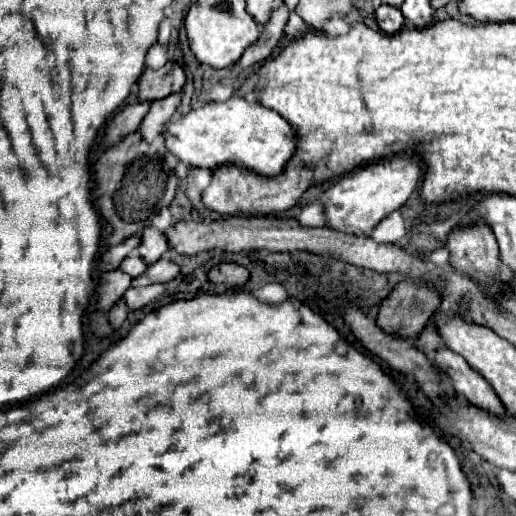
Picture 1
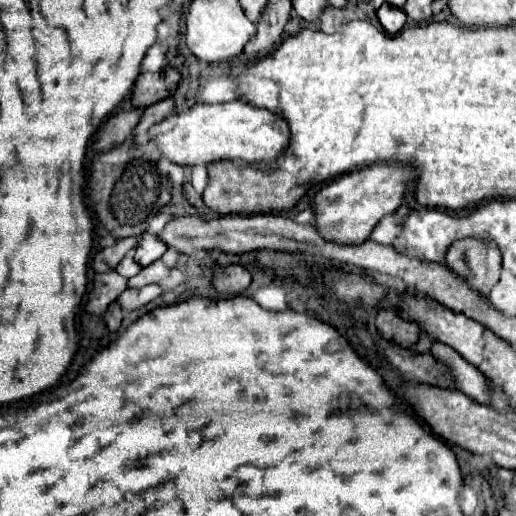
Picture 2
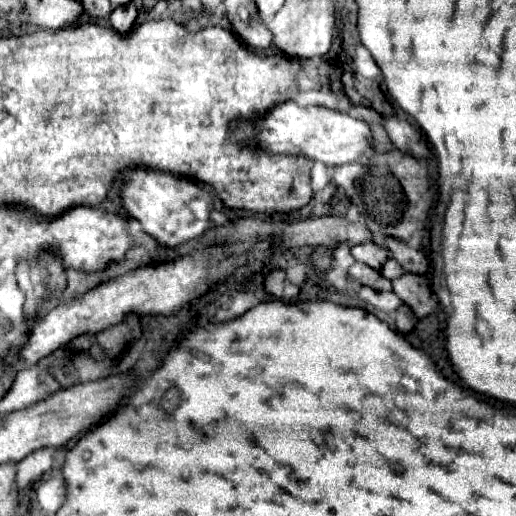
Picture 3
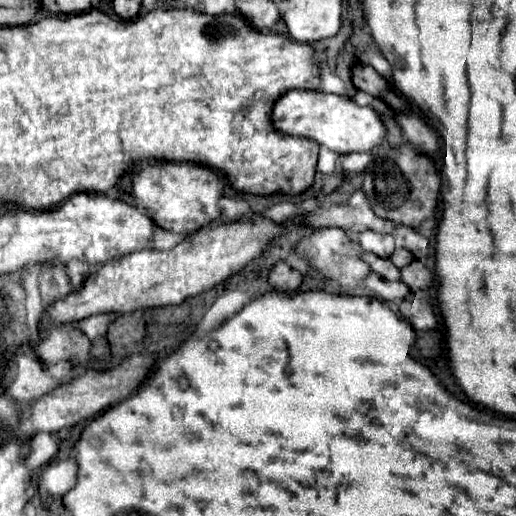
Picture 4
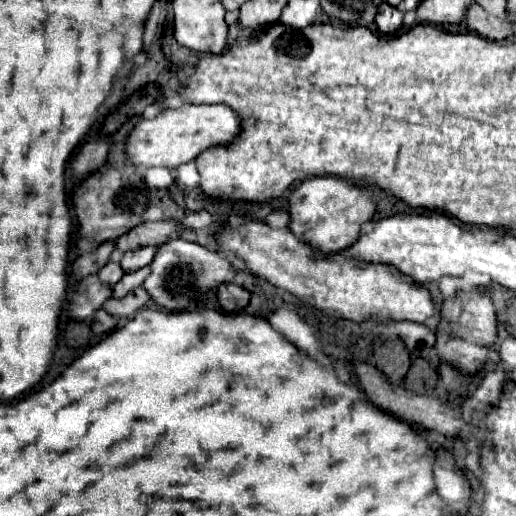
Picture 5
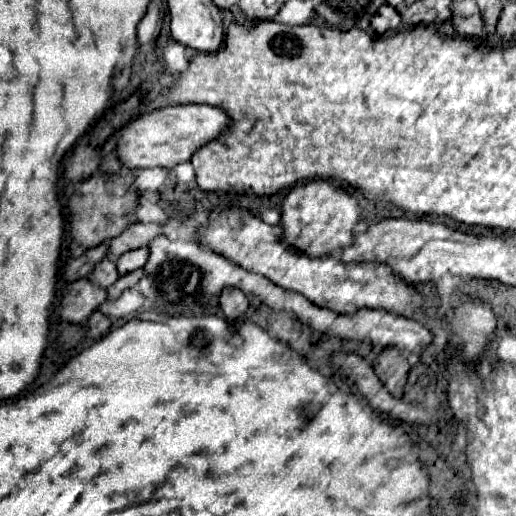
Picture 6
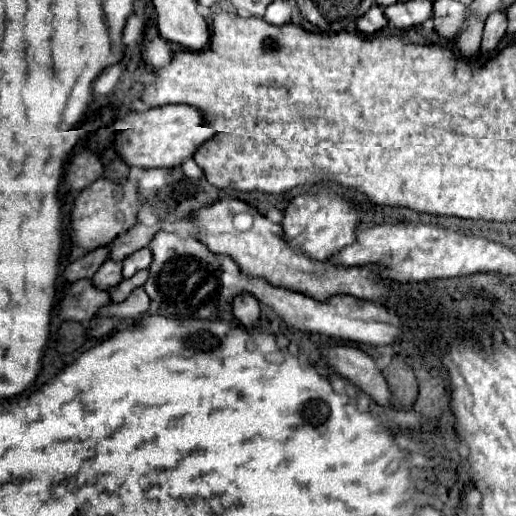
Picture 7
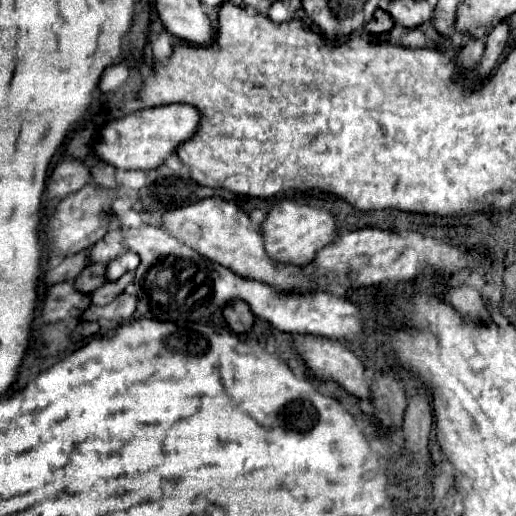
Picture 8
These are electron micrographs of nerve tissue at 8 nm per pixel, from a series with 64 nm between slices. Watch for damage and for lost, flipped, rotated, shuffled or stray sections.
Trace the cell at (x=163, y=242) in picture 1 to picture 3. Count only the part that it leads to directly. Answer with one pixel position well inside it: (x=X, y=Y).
(x=367, y=253)

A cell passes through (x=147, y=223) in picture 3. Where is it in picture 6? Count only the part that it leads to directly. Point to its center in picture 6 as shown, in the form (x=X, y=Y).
(x=318, y=217)

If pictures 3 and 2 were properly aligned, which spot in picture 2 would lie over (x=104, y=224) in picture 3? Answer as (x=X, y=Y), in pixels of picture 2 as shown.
(x=411, y=224)

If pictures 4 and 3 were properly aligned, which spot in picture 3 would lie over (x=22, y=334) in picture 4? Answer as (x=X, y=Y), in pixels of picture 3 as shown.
(x=19, y=348)

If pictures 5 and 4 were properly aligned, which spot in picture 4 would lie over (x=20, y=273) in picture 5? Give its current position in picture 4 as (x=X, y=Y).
(x=492, y=287)

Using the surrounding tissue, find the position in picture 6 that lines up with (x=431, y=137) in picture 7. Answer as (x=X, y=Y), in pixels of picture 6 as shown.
(x=441, y=136)

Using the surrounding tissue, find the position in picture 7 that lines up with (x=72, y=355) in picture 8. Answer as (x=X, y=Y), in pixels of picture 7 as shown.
(x=82, y=354)

